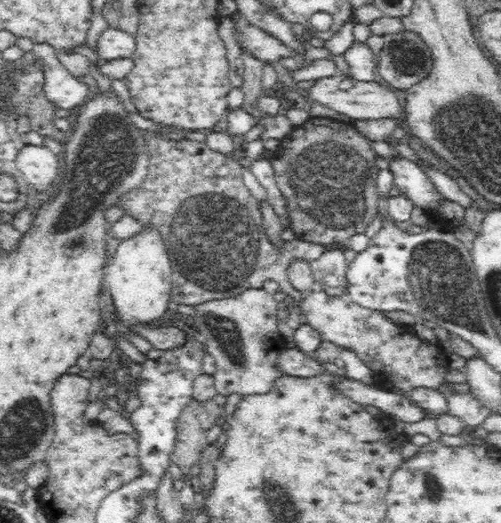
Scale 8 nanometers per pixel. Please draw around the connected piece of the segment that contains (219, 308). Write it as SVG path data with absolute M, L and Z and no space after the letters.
M260 288L195 307L195 314L191 315L193 326L204 336L209 355L215 359L217 371L212 377L217 394L265 395L284 377L279 368L279 349L285 349L287 341L277 333L277 324L282 317L277 304L273 294Z

